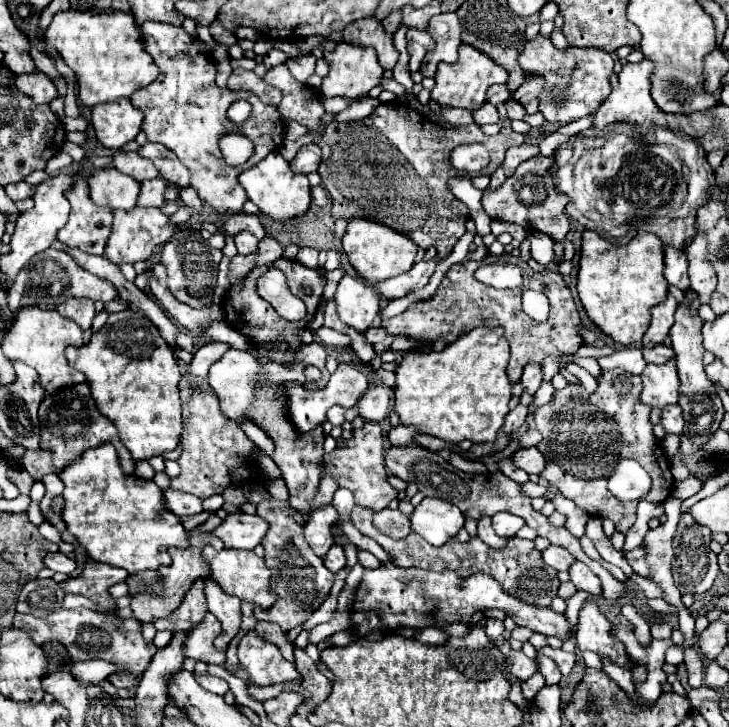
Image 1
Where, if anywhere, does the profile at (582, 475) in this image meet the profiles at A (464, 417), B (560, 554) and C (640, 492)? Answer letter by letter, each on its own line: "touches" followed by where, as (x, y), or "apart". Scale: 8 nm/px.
A: apart
B: apart
C: touches (613, 471)

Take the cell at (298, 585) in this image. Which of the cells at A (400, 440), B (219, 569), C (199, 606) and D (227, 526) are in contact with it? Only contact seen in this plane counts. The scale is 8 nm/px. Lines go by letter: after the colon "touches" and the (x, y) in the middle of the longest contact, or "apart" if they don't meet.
A: apart
B: touches (269, 586)
C: apart
D: touches (267, 522)

